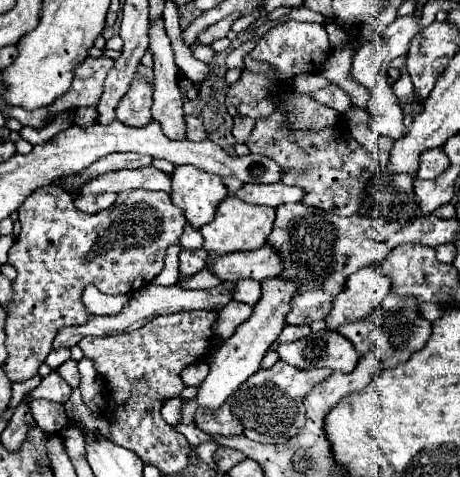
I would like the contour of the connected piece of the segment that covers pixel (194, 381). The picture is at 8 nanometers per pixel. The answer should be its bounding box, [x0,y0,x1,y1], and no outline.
[182,362,208,386]

